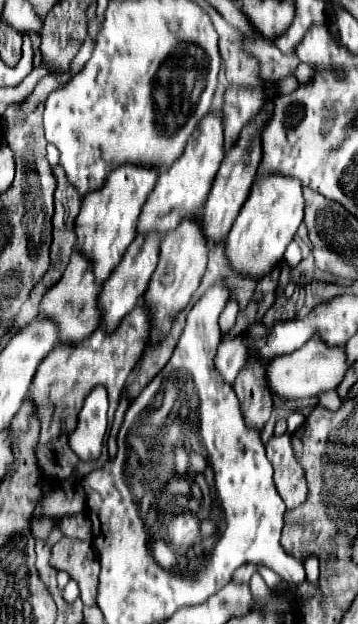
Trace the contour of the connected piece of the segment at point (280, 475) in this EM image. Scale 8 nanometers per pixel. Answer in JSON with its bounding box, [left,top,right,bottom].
[267,432,307,510]

